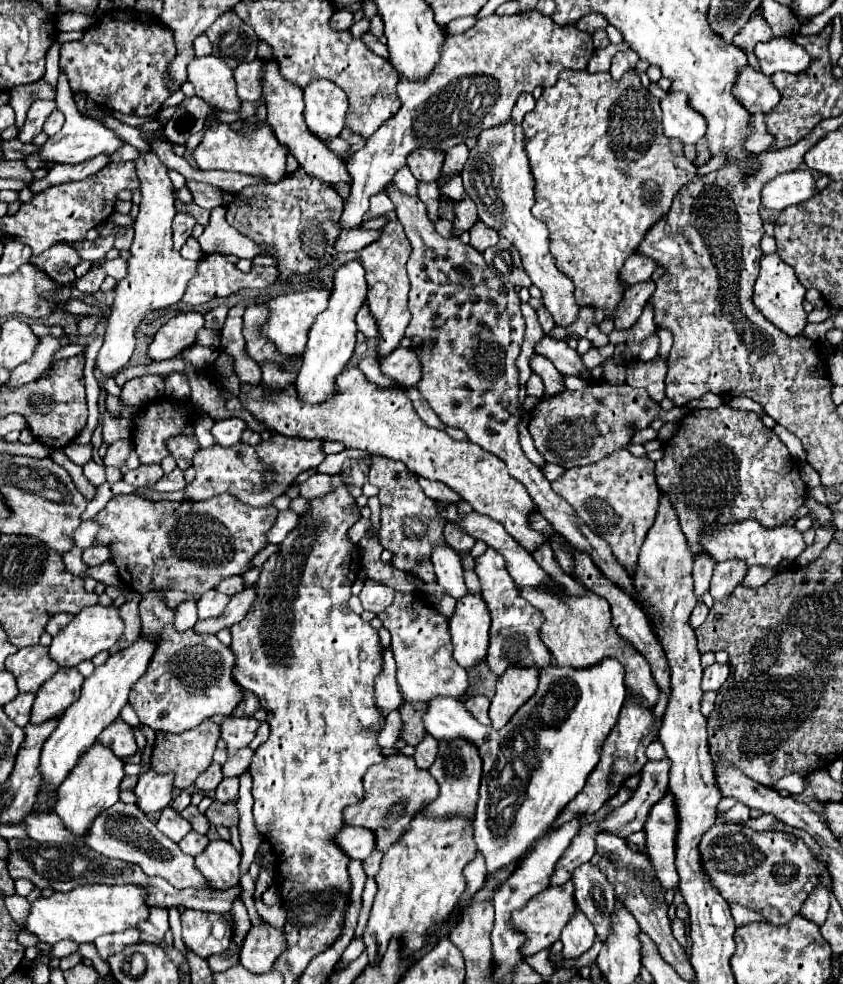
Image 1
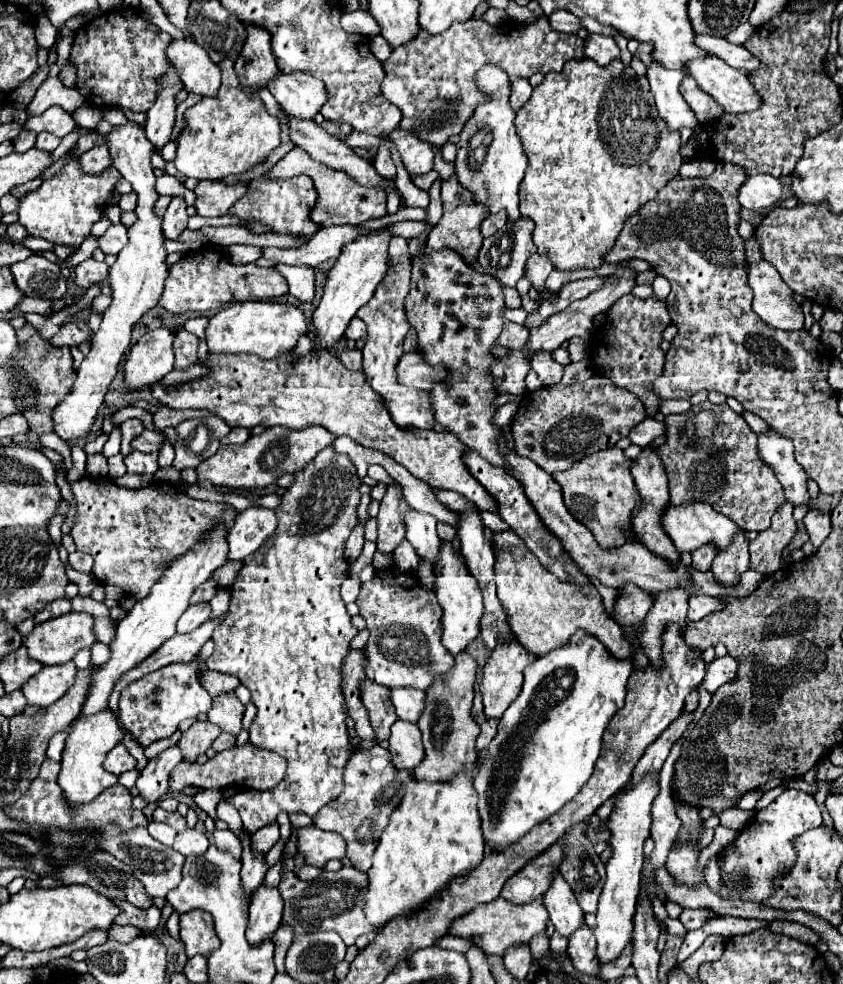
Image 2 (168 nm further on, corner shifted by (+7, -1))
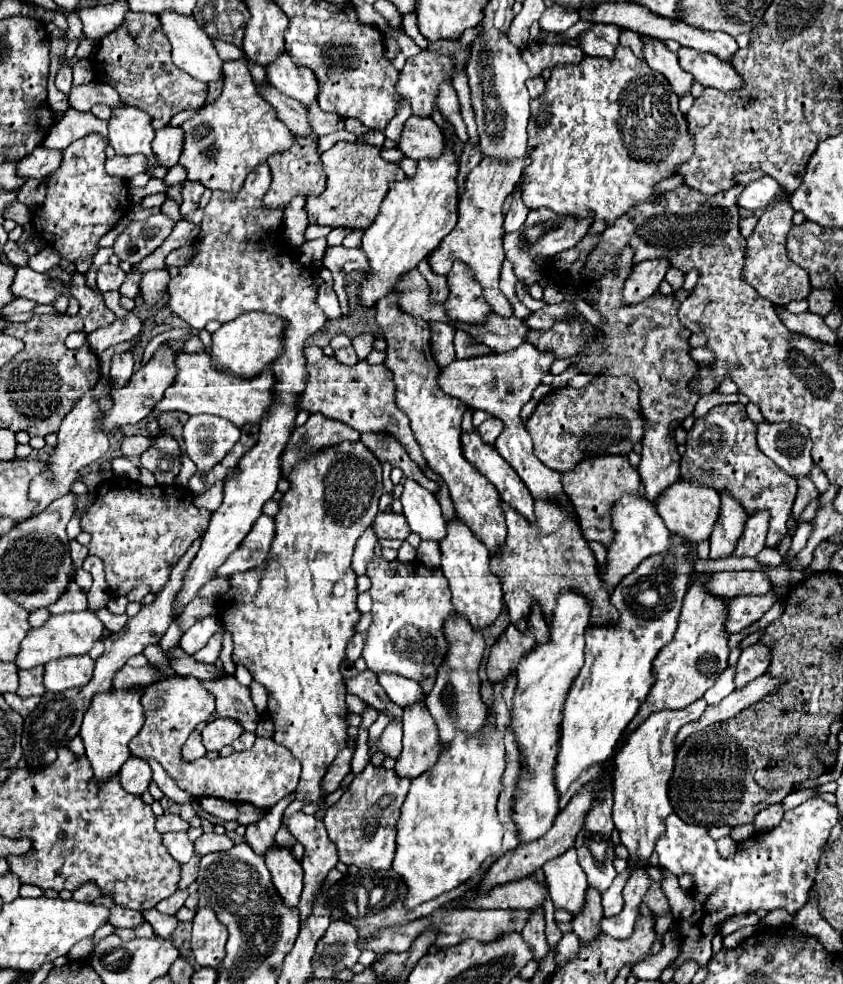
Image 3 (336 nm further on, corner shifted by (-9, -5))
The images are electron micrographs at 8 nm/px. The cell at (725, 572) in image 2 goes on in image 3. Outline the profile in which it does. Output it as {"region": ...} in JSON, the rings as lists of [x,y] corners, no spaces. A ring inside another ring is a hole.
{"region":[[[756,511],[748,517],[748,523],[744,527],[744,535],[740,537],[734,555],[736,557],[756,557],[764,549],[764,539],[768,531],[768,511]]]}

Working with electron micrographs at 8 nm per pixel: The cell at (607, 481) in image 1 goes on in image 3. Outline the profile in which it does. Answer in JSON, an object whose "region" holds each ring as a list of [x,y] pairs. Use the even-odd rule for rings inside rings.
{"region":[[[604,455],[604,457],[588,457],[582,459],[572,471],[562,473],[562,487],[568,499],[574,505],[574,511],[578,513],[580,529],[584,539],[600,541],[604,545],[610,545],[614,531],[610,527],[610,509],[614,501],[618,501],[624,493],[638,495],[640,489],[640,475],[630,465],[626,455]]]}

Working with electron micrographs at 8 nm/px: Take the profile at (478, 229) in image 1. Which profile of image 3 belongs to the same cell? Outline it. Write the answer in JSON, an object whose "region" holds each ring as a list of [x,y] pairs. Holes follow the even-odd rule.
{"region":[[[516,187],[514,195],[512,195],[512,207],[510,207],[510,211],[508,211],[508,215],[506,215],[506,221],[504,221],[504,229],[506,229],[506,233],[518,231],[518,229],[524,225],[528,211],[530,211],[530,209],[522,203],[520,193],[518,193],[518,187]]]}

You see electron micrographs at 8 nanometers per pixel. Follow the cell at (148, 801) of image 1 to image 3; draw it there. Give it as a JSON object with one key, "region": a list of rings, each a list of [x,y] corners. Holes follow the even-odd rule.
{"region":[[[194,729],[194,731],[190,733],[190,737],[186,739],[186,743],[184,743],[182,757],[184,757],[186,761],[194,761],[194,759],[204,757],[204,753],[206,753],[206,749],[204,749],[204,745],[202,745],[200,731],[196,731],[196,729]]]}

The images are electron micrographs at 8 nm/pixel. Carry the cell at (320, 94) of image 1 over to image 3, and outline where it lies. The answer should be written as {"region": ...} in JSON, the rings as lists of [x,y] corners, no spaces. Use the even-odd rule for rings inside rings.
{"region":[[[282,51],[276,61],[268,63],[266,79],[272,87],[282,91],[284,95],[300,101],[302,105],[310,105],[318,99],[318,81],[308,67],[300,67],[292,61],[288,51]]]}

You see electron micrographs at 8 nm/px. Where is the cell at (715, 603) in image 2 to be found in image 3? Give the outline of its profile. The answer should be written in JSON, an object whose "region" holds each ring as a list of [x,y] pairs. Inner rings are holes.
{"region":[[[774,593],[768,595],[740,595],[728,601],[728,633],[740,633],[758,621],[776,603]]]}

